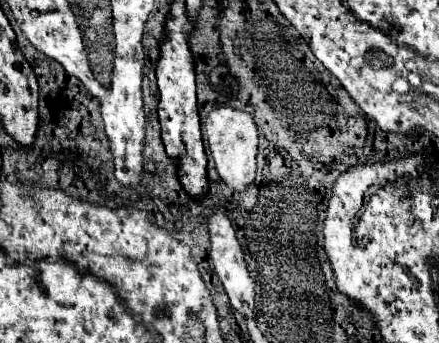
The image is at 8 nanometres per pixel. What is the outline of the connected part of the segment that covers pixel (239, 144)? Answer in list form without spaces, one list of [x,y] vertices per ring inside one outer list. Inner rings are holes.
[[[217,107],[209,113],[205,121],[205,135],[219,177],[239,193],[249,189],[255,183],[255,155],[257,155],[257,125],[253,117],[239,109]]]

